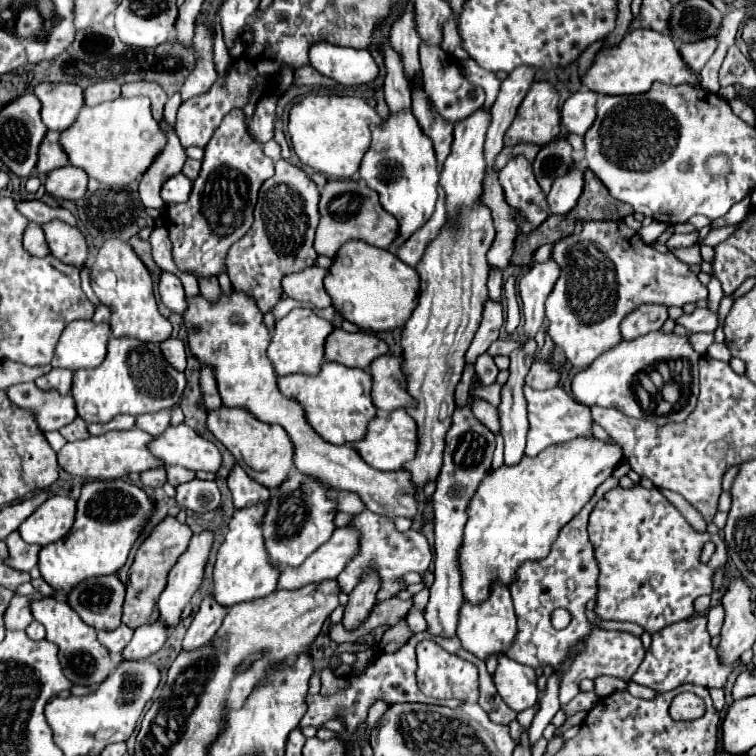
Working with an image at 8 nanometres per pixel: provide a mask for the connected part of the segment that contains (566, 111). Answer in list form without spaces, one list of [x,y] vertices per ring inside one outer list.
[[[585,88],[571,94],[561,108],[563,128],[567,132],[583,136],[589,130],[589,126],[595,122],[595,116],[597,116],[595,100],[597,100],[597,94]]]

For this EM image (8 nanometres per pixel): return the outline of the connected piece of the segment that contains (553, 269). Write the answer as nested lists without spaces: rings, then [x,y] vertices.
[[[547,260],[541,264],[535,262],[519,282],[519,294],[523,300],[523,314],[525,314],[523,332],[527,340],[533,340],[539,326],[543,324],[545,298],[551,294],[557,278],[559,278],[559,266],[553,260]]]

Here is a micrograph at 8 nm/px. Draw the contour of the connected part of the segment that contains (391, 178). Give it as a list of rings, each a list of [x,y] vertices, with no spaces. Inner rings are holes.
[[[411,110],[389,112],[389,118],[373,126],[373,140],[363,156],[359,174],[371,190],[379,192],[381,206],[399,220],[399,240],[407,240],[433,214],[437,202],[439,170],[431,138],[421,130]]]

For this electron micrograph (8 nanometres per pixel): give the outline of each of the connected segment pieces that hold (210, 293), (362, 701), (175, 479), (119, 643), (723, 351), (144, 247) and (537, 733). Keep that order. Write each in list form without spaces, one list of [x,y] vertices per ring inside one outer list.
[[[211,278],[211,282],[199,280],[199,286],[201,286],[201,294],[203,294],[203,298],[205,298],[207,302],[211,302],[211,304],[219,302],[219,298],[221,298],[221,288],[219,288],[219,282],[217,282],[217,280],[213,280],[213,278]]]
[[[421,632],[415,634],[401,650],[393,652],[393,654],[379,654],[377,660],[357,678],[351,680],[349,688],[345,692],[339,692],[335,696],[307,696],[307,712],[301,718],[301,726],[315,726],[321,728],[321,724],[325,724],[327,720],[335,720],[335,718],[343,718],[347,730],[353,734],[355,728],[367,718],[367,710],[369,706],[383,698],[387,704],[393,702],[425,702],[425,704],[445,704],[443,700],[433,700],[427,698],[419,688],[417,688],[417,680],[415,680],[415,670],[417,670],[417,658],[415,658],[415,648],[421,640],[427,640],[429,634]]]
[[[165,466],[165,470],[167,470],[167,482],[171,486],[179,486],[179,484],[195,478],[193,470],[187,470],[187,468],[181,468],[181,466]]]
[[[121,624],[117,630],[111,630],[111,632],[99,632],[99,642],[109,650],[109,652],[121,652],[129,640],[133,636],[133,630],[125,624]]]
[[[713,343],[707,350],[707,356],[711,356],[711,358],[727,363],[729,363],[729,360],[732,358],[731,353],[727,350],[725,343]]]
[[[133,236],[133,238],[129,240],[129,244],[131,244],[133,250],[137,252],[137,256],[143,260],[143,264],[147,264],[147,266],[153,270],[153,268],[155,268],[155,262],[153,262],[153,258],[151,258],[151,246],[149,246],[149,242]]]
[[[565,662],[557,672],[553,672],[547,678],[545,690],[541,692],[541,700],[539,700],[539,710],[531,722],[529,728],[529,746],[533,748],[533,744],[543,736],[543,730],[549,726],[551,718],[557,714],[557,710],[561,708],[559,704],[559,680],[561,680],[561,670],[565,670],[565,666],[569,666],[569,662]]]

